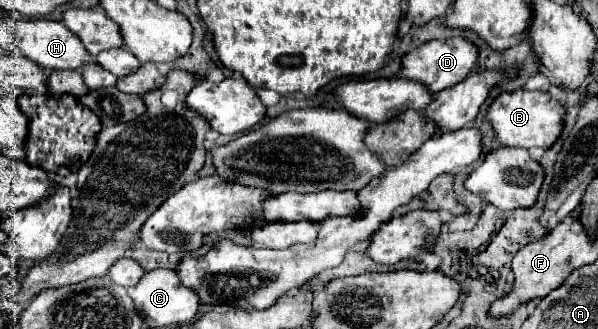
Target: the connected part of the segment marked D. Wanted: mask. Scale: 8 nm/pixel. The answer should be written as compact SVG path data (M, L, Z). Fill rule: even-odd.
M453 37L453 39L435 39L419 45L417 49L411 49L403 55L401 59L401 75L413 81L423 83L431 95L457 85L463 81L471 69L475 67L477 61L477 49L463 37Z

